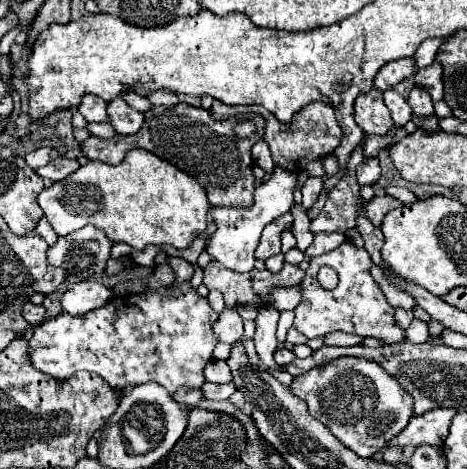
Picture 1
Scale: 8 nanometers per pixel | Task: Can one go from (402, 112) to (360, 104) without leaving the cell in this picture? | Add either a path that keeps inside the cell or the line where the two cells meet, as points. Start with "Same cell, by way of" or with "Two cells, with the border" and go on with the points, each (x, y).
Two cells, with the border (384, 92), (384, 102), (387, 106), (387, 109), (389, 109), (389, 111), (391, 112), (395, 129)

